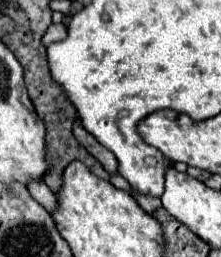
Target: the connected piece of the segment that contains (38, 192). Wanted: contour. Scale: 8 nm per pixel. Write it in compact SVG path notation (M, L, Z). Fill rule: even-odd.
M31 182L31 184L29 184L29 192L31 192L31 196L33 196L47 212L55 212L55 210L57 210L57 198L55 198L55 194L47 188L45 182Z

